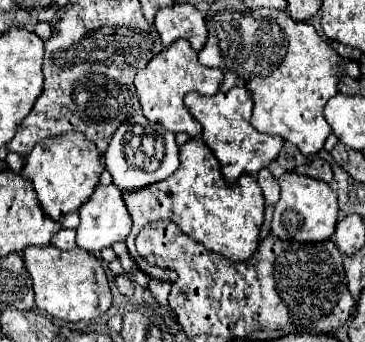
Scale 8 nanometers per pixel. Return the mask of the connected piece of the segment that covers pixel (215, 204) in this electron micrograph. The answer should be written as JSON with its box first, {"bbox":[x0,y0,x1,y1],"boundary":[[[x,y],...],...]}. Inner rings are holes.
{"bbox":[123,137,265,261],"boundary":[[[199,137],[181,145],[179,155],[181,165],[171,177],[123,195],[133,225],[169,219],[177,223],[189,237],[203,243],[209,251],[215,251],[231,261],[249,259],[259,245],[259,231],[265,217],[265,199],[255,175],[241,175],[233,185],[225,183],[219,173],[217,159]]]}

